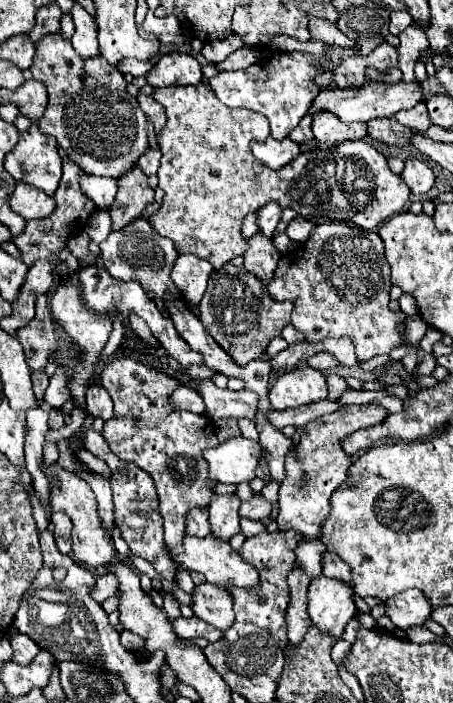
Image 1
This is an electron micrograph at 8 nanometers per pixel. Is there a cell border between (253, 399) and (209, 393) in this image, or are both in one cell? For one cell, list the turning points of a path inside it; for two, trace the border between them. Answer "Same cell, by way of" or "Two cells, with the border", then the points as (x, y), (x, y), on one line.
Same cell, by way of (231, 395)

